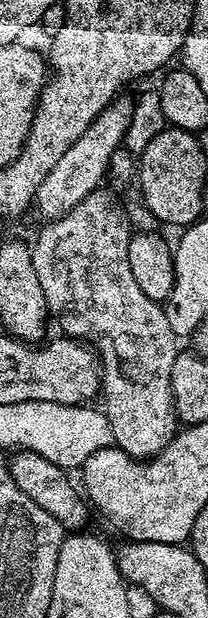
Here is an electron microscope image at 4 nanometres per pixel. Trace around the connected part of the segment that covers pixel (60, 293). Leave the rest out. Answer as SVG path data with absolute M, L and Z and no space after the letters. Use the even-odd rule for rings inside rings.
M102 187L95 189L80 203L76 203L76 207L72 207L72 211L68 211L68 215L43 224L41 226L43 229L39 231L38 238L32 241L30 254L32 255L32 263L36 263L36 275L40 279L40 288L44 290L44 299L49 316L53 320L54 317L58 320L58 325L62 328L59 330L65 336L73 337L74 340L89 345L100 358L100 393L103 398L106 396L104 412L112 427L113 444L117 448L123 449L130 457L149 459L165 448L166 444L174 438L174 434L179 432L180 429L178 415L174 412L174 396L172 395L172 383L170 382L172 363L178 358L180 346L178 346L179 342L174 336L172 327L168 327L165 308L159 302L148 299L148 295L144 295L144 291L140 291L136 278L132 275L132 266L128 263L128 243L132 236L132 228L130 229L129 223L126 222L125 211L114 202L113 195L105 193L104 190L105 188Z

